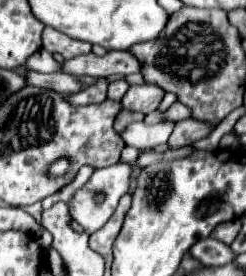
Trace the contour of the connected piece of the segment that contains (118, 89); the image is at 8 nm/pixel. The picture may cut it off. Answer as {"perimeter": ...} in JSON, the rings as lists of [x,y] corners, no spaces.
{"perimeter":[[[123,80],[111,82],[111,84],[109,84],[109,98],[111,98],[111,100],[121,100],[123,94],[127,92],[127,88],[129,88],[129,84],[123,82]]]}

